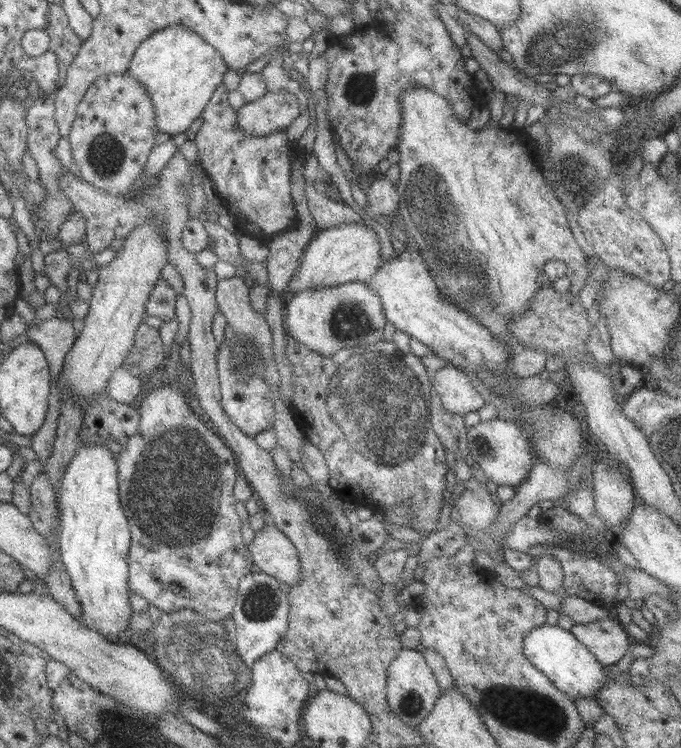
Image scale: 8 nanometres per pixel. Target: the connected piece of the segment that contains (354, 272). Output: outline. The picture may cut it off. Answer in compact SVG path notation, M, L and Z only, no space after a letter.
M360 218L350 222L342 221L338 226L317 231L305 248L300 266L289 282L288 297L301 290L331 287L347 282L367 282L382 265L378 234L364 224Z

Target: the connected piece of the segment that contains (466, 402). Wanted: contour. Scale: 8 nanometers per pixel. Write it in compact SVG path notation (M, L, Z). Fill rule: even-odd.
M447 365L438 369L431 380L449 413L465 415L485 405L482 394L472 385L470 375L462 369Z

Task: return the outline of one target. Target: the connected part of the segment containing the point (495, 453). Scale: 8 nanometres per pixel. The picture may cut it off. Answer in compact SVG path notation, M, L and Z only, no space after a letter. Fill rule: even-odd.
M495 419L482 421L467 430L469 462L476 467L479 476L496 485L516 488L522 485L533 469L532 458L535 457L531 442L522 435L521 428L514 421Z

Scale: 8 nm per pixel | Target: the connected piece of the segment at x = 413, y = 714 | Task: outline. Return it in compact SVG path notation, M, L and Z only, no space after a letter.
M404 647L387 669L387 699L392 712L407 726L417 727L430 714L441 693L432 669L420 650Z

